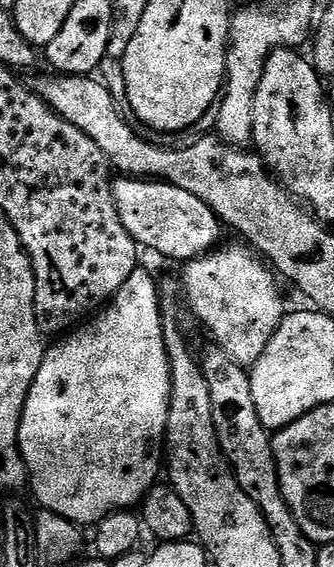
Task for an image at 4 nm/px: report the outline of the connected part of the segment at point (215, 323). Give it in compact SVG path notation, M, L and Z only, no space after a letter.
M226 244L220 245L218 248L202 254L199 258L193 258L190 262L186 263L182 267L183 278L181 277L181 286L185 291L186 301L189 303L191 301L190 309L193 311L195 309L195 314L200 318L201 321L207 325L207 330L209 333L215 337L214 345L218 349L223 350L233 359L233 361L241 367L250 368L255 365L255 362L261 356L261 352L265 352L265 344L269 344L269 340L273 336L273 332L277 332L277 328L283 322L283 315L285 313L285 307L283 307L283 302L279 299L279 290L275 287L275 282L277 283L276 275L273 273L272 267L268 265L266 261L260 255L256 254L250 246L246 244L238 244L239 246L226 246Z

